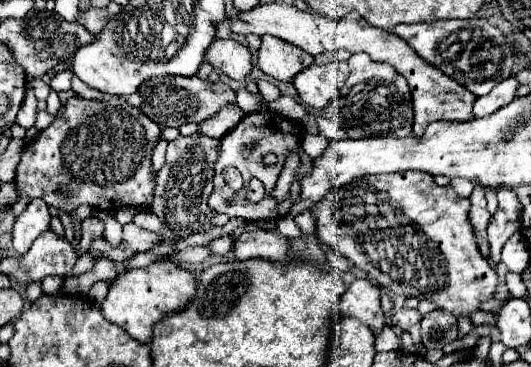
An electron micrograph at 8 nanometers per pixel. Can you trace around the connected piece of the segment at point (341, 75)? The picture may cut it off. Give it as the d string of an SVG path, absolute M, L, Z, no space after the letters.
M327 63L323 67L311 65L295 75L293 85L305 105L313 109L323 109L339 95L347 77L347 63Z

